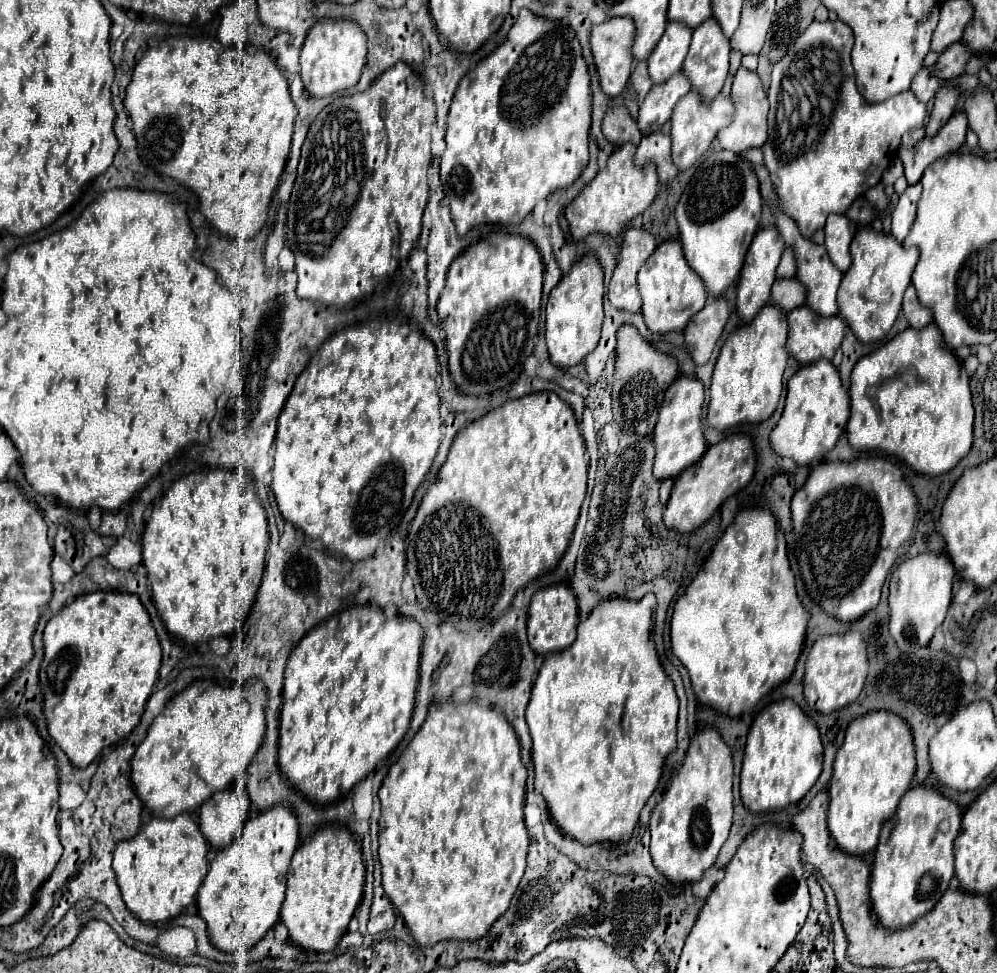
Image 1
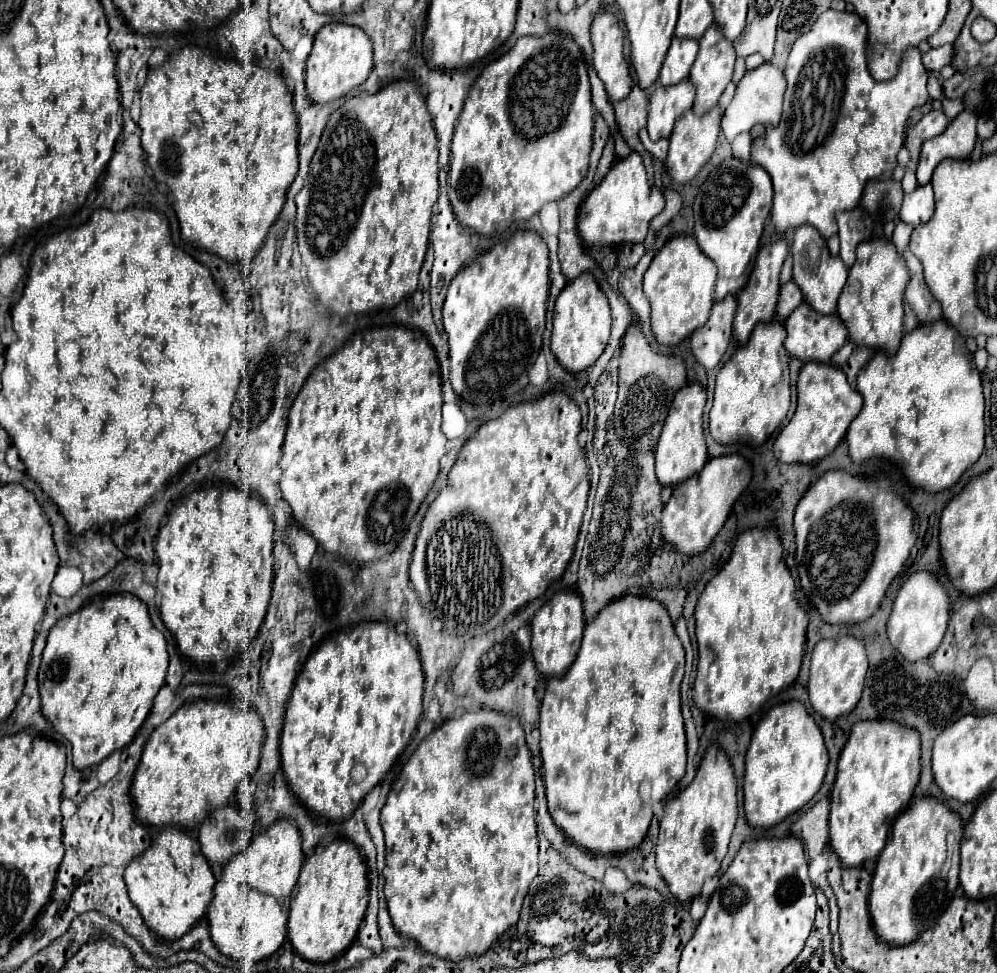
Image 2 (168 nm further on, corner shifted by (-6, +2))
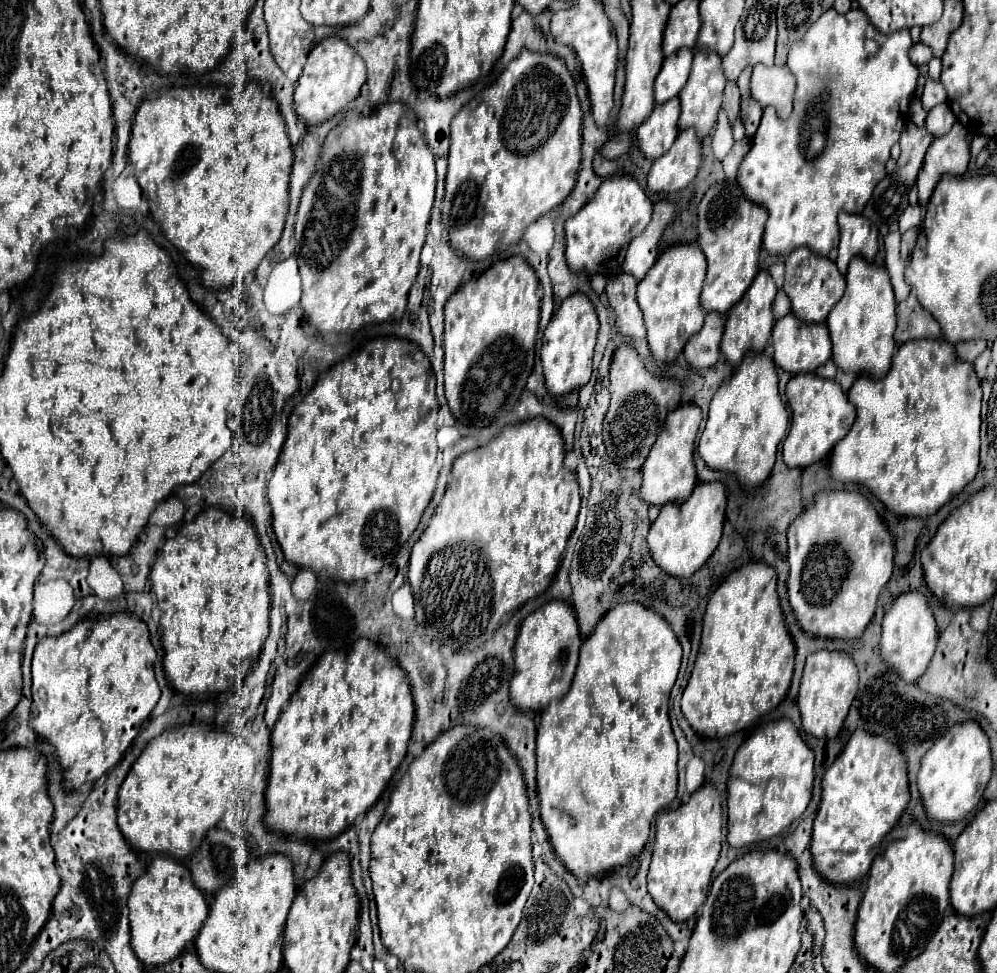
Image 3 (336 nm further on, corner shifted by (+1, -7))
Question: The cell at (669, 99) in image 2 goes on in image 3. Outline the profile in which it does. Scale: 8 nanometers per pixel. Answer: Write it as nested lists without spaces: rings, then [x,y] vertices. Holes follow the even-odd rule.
[[[669,99],[667,103],[655,105],[651,115],[641,123],[635,131],[639,149],[643,151],[645,157],[657,159],[665,151],[669,151],[671,143],[675,141],[679,129],[677,129],[677,119],[679,119],[679,99]]]

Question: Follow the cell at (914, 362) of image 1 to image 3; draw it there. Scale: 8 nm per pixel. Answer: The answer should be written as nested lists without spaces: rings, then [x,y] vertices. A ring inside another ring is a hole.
[[[919,339],[903,343],[893,357],[891,371],[883,379],[869,375],[855,379],[849,389],[849,401],[857,407],[857,419],[831,453],[833,479],[865,485],[897,515],[929,517],[975,477],[979,469],[981,385],[973,365],[961,361],[949,341]]]

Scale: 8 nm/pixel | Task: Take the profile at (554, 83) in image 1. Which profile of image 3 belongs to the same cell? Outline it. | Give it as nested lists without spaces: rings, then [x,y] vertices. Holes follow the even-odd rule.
[[[523,49],[505,69],[503,73],[495,79],[491,87],[481,91],[477,97],[473,97],[453,119],[451,123],[451,147],[449,147],[449,169],[447,169],[447,179],[445,179],[445,199],[443,199],[443,225],[449,233],[449,243],[455,251],[465,255],[471,261],[481,261],[491,257],[497,249],[505,249],[513,243],[517,243],[525,229],[537,221],[543,213],[559,207],[567,195],[573,191],[577,183],[577,173],[581,165],[581,125],[583,125],[583,115],[581,115],[581,105],[575,93],[575,81],[571,73],[565,67],[565,61],[553,53],[547,51],[529,51]]]

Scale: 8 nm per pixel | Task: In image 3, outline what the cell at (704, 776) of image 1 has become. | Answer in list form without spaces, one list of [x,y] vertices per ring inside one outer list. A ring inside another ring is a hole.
[[[711,783],[697,789],[689,801],[673,813],[661,813],[657,817],[647,885],[649,895],[671,915],[671,919],[687,921],[703,905],[711,885],[711,873],[721,851],[721,827],[721,793]]]

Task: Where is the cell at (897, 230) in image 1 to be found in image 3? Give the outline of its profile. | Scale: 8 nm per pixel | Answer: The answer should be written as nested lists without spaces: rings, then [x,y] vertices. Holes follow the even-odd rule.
[[[917,203],[917,205],[909,205],[901,217],[899,217],[899,231],[905,233],[907,229],[913,229],[913,227],[919,227],[921,225],[921,219],[923,219],[923,207]]]

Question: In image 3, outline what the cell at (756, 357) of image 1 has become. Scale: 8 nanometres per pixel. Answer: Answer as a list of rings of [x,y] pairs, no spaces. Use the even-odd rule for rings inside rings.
[[[747,353],[745,359],[741,361],[741,365],[737,367],[737,371],[729,379],[725,379],[719,385],[719,389],[715,391],[715,395],[711,399],[711,407],[709,407],[707,425],[701,433],[697,449],[699,449],[699,455],[703,457],[703,461],[709,467],[735,473],[739,483],[743,487],[751,489],[751,487],[761,485],[769,477],[769,471],[775,463],[777,445],[787,435],[787,425],[789,425],[789,413],[787,413],[787,409],[785,409],[785,405],[779,397],[775,363],[765,353],[759,353],[759,355],[757,353]]]

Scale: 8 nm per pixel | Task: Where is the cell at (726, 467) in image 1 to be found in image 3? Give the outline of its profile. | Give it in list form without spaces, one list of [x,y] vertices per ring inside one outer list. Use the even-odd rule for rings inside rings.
[[[719,481],[697,483],[691,497],[681,503],[667,503],[661,507],[659,517],[651,523],[647,543],[655,563],[675,577],[693,575],[717,549],[727,505],[727,487]]]

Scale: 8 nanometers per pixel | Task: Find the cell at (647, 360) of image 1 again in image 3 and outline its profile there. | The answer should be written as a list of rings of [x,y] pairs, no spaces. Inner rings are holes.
[[[619,345],[611,359],[611,405],[603,421],[603,441],[607,455],[627,469],[641,469],[663,423],[665,415],[681,403],[679,379],[659,379],[645,369],[639,353],[631,345]]]

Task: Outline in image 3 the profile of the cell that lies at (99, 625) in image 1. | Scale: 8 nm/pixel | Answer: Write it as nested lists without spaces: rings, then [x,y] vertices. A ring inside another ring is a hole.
[[[121,611],[111,617],[83,619],[59,637],[45,637],[37,643],[33,655],[33,705],[31,727],[47,739],[59,757],[67,789],[81,789],[105,775],[127,751],[137,737],[141,723],[149,717],[159,701],[155,681],[157,653],[149,639],[149,629],[139,617]]]

